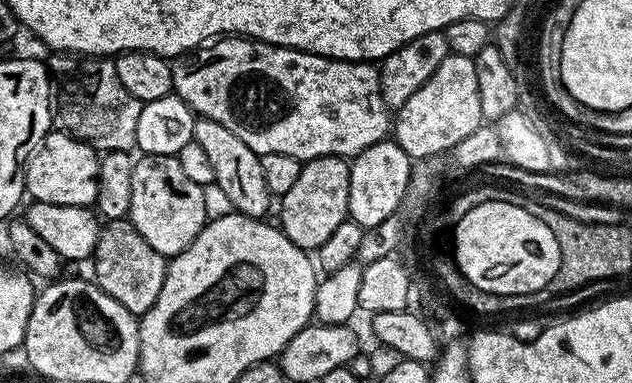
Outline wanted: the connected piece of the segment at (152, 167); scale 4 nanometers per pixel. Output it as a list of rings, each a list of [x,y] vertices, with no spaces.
[[[174,155],[138,157],[131,172],[131,208],[127,217],[155,252],[166,256],[182,254],[196,240],[207,221],[201,188],[183,172],[183,164],[179,164]]]

